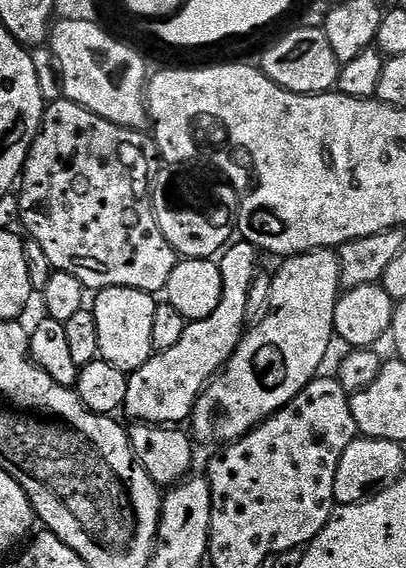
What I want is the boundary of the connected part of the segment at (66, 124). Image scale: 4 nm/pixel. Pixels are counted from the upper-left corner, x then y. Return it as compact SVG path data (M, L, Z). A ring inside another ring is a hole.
M62 98L46 107L45 117L41 120L41 128L37 132L37 137L33 139L29 157L25 159L25 168L21 172L19 181L21 197L17 200L17 208L21 211L22 226L29 231L28 239L39 242L39 246L43 246L43 254L47 254L53 269L75 274L75 278L79 278L79 282L85 285L86 289L134 288L150 294L161 294L164 293L167 282L171 278L171 270L175 270L177 265L179 259L177 252L169 245L167 238L163 238L155 222L151 199L151 170L149 172L149 160L145 157L144 150L141 149L141 135L140 131L120 128L115 122L107 122L107 118L99 118L99 114L91 114L91 110Z

